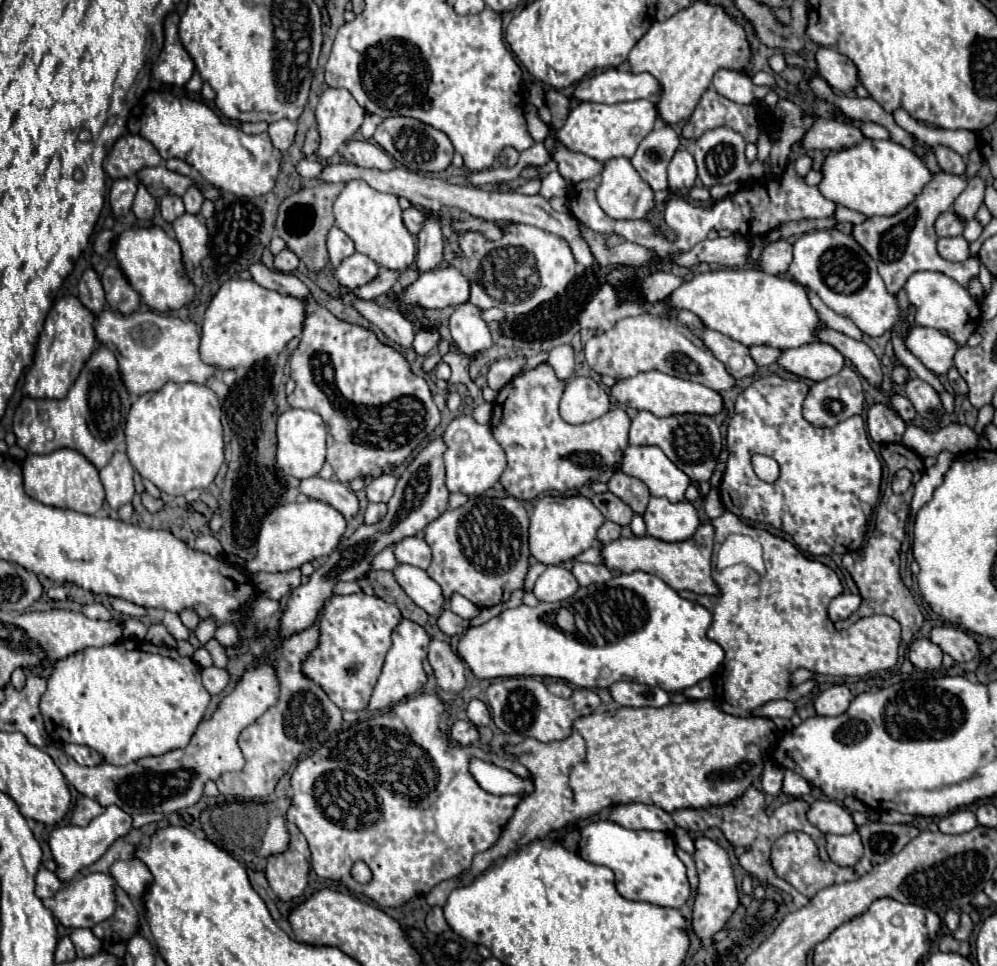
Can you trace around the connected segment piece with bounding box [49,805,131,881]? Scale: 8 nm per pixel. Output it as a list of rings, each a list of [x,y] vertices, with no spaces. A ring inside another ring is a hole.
[[[111,805],[105,809],[103,815],[95,817],[87,827],[75,827],[75,825],[63,825],[57,827],[49,837],[49,847],[53,853],[53,861],[57,863],[57,877],[61,881],[71,881],[81,869],[93,865],[97,859],[103,857],[103,853],[123,835],[131,831],[131,817],[121,811],[117,805]]]

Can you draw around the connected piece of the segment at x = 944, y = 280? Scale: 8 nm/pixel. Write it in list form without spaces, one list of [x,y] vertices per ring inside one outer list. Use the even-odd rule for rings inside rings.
[[[931,271],[913,273],[905,283],[905,291],[907,291],[909,303],[917,307],[915,325],[939,329],[959,345],[967,343],[967,337],[977,329],[977,323],[981,321],[979,301],[973,299],[967,289],[963,289],[959,283],[955,283],[943,273],[931,273]]]

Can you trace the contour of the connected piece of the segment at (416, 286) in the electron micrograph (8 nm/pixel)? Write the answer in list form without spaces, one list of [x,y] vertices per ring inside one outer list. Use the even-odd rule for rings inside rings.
[[[437,267],[421,273],[401,297],[405,303],[415,303],[425,309],[455,307],[469,299],[469,279],[457,267]]]

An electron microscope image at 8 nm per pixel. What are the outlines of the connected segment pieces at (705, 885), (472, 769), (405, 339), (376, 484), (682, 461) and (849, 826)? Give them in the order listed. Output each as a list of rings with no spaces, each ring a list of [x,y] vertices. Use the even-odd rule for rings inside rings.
[[[709,837],[695,839],[693,859],[695,859],[697,871],[699,871],[699,887],[697,887],[697,897],[695,897],[695,905],[693,905],[693,929],[705,945],[711,945],[711,937],[723,929],[723,925],[729,921],[731,913],[739,905],[735,877],[733,877],[733,869],[731,869],[727,851],[723,847],[719,847],[715,841],[711,841]]]
[[[471,757],[469,759],[469,773],[479,783],[479,787],[491,795],[519,795],[527,797],[533,793],[533,779],[519,777],[509,769],[493,765],[489,761]]]
[[[355,293],[347,295],[343,299],[343,303],[357,309],[365,319],[369,319],[373,325],[377,325],[387,335],[387,339],[391,339],[393,343],[401,345],[403,349],[413,347],[415,327],[401,315],[399,309],[383,309],[375,301],[357,299]]]
[[[381,475],[371,479],[371,483],[365,487],[367,491],[367,499],[369,501],[383,501],[387,503],[395,491],[397,485],[397,477],[395,475]]]
[[[639,411],[637,417],[631,421],[629,429],[629,445],[657,445],[663,453],[689,475],[691,481],[709,481],[717,463],[719,453],[723,451],[723,441],[717,423],[709,415],[669,415],[669,417],[655,417],[649,411]]]
[[[815,799],[809,803],[807,819],[811,825],[821,829],[821,833],[853,833],[857,827],[845,807],[829,799]]]

